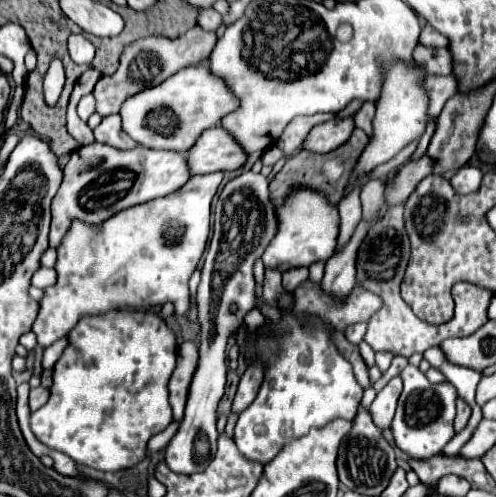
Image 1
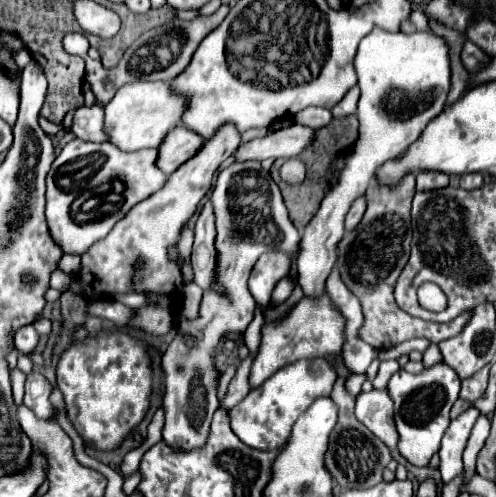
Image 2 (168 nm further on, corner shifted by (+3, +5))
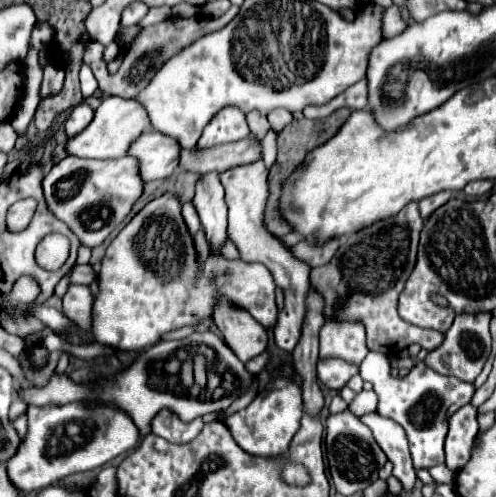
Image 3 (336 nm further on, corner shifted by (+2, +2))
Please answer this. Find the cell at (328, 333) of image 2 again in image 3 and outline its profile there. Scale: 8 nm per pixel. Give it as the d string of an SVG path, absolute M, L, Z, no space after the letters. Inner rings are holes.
M323 359L321 363L317 363L319 381L329 389L337 389L339 391L357 373L359 373L359 365L349 363L345 359Z

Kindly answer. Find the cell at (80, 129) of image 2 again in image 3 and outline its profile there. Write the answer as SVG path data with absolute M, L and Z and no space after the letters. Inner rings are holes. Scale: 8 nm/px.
M79 103L79 105L71 111L69 119L65 121L65 131L67 131L67 135L77 135L79 131L83 131L83 129L91 123L91 119L93 119L93 109L91 109L87 103Z

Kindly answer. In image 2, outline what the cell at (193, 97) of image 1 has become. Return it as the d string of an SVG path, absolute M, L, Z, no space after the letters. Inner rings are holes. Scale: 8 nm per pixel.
M140 82L122 86L116 96L104 106L106 112L106 132L110 134L110 142L116 144L122 150L142 150L142 148L158 148L164 140L164 136L180 124L180 116L184 114L184 108L188 108L188 96L176 92L170 82Z

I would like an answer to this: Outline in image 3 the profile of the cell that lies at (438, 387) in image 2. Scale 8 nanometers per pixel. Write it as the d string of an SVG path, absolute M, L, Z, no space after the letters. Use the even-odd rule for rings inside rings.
M367 353L361 363L361 377L363 381L373 383L373 391L379 397L377 413L381 417L393 419L399 423L409 439L409 449L413 455L415 469L429 469L433 465L443 463L443 443L449 429L449 417L463 405L467 405L475 393L473 383L459 381L457 377L439 375L433 369L425 367L423 361L415 361L413 369L405 377L393 377L389 373L389 365L385 355L381 353Z

